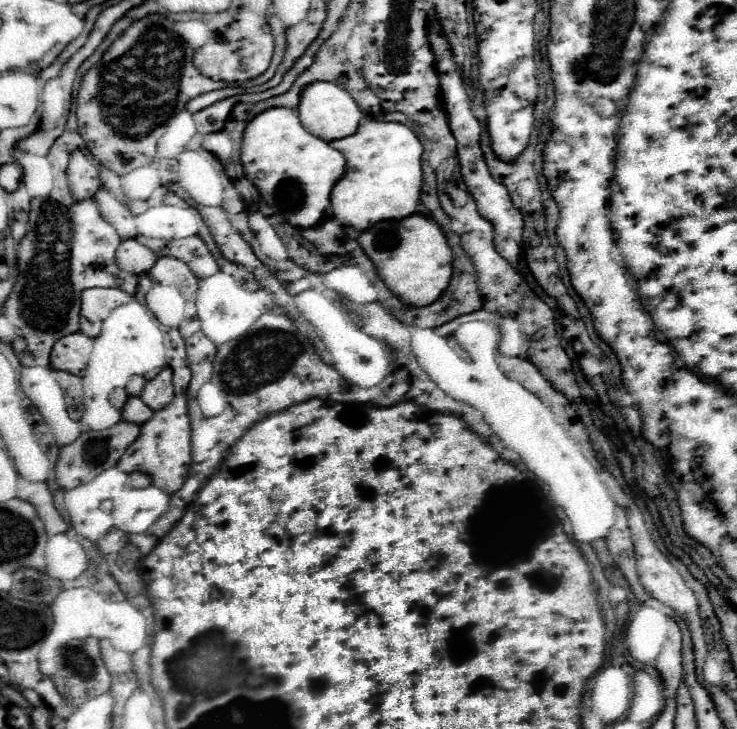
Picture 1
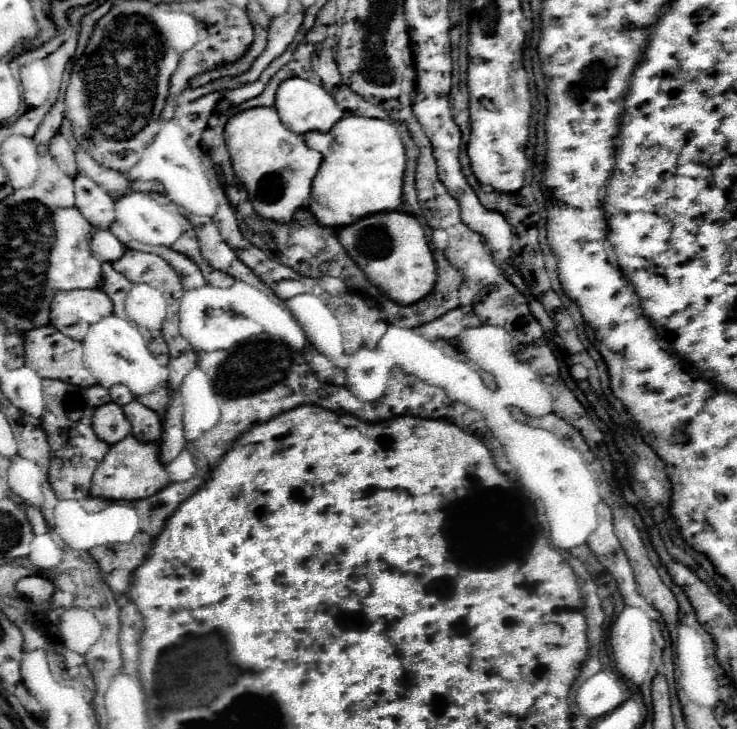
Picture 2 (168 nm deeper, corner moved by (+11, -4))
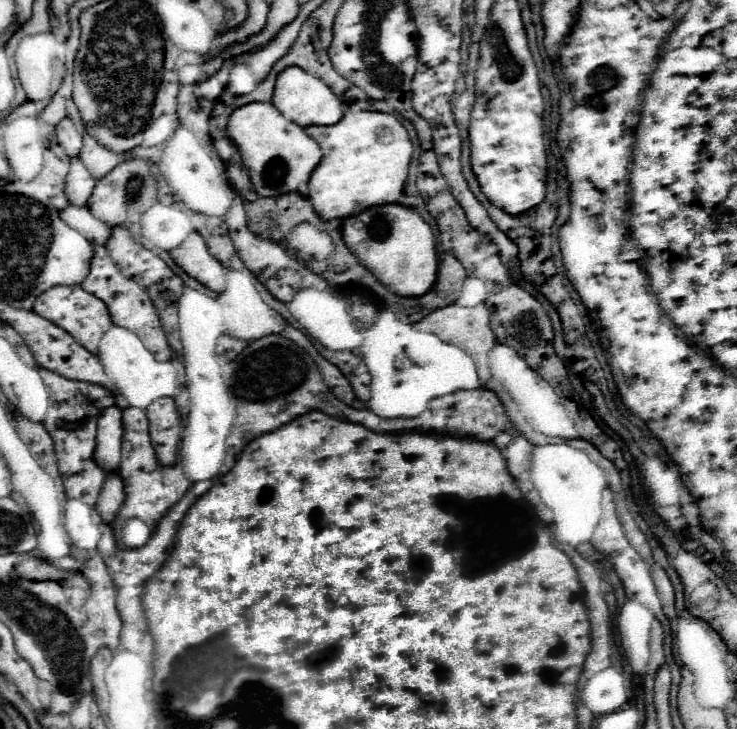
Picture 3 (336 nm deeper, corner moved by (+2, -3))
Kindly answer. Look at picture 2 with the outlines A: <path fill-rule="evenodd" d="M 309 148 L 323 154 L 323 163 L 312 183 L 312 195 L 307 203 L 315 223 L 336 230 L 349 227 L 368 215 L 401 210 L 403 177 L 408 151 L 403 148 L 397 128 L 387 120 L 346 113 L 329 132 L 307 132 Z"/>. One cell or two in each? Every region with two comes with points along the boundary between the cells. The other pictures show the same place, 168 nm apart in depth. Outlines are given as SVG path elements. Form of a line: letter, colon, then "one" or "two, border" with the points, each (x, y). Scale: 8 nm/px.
A: one

